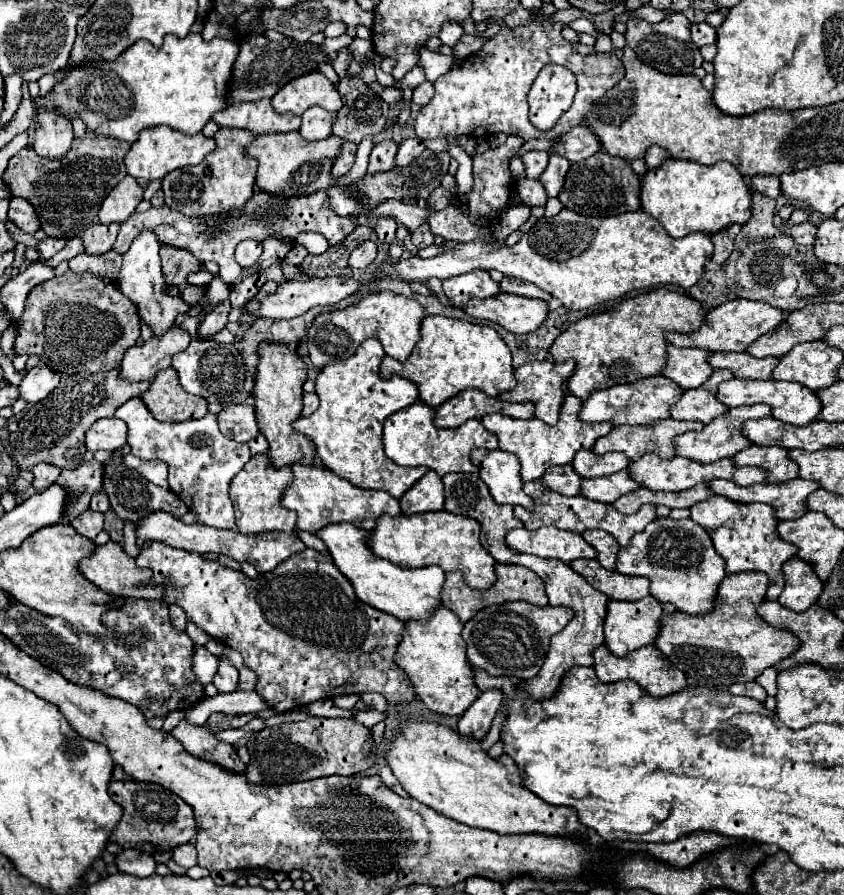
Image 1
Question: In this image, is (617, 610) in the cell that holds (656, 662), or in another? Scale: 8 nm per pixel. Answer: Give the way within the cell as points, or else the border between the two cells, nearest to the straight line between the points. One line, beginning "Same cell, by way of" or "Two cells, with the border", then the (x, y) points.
Two cells, with the border (605, 644), (613, 653), (613, 656), (618, 657), (624, 657), (624, 655), (636, 651), (636, 649), (641, 649), (644, 645), (654, 644)

